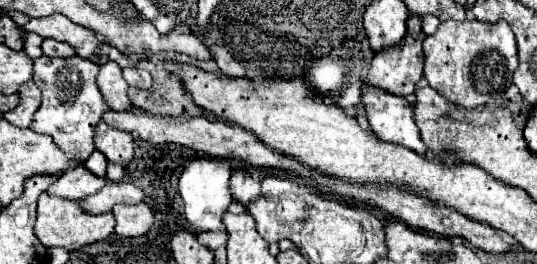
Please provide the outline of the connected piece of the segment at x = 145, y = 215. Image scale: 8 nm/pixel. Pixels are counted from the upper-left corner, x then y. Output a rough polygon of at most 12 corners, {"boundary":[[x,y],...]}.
{"boundary":[[146,203],[118,205],[116,233],[146,235],[154,213]]}

